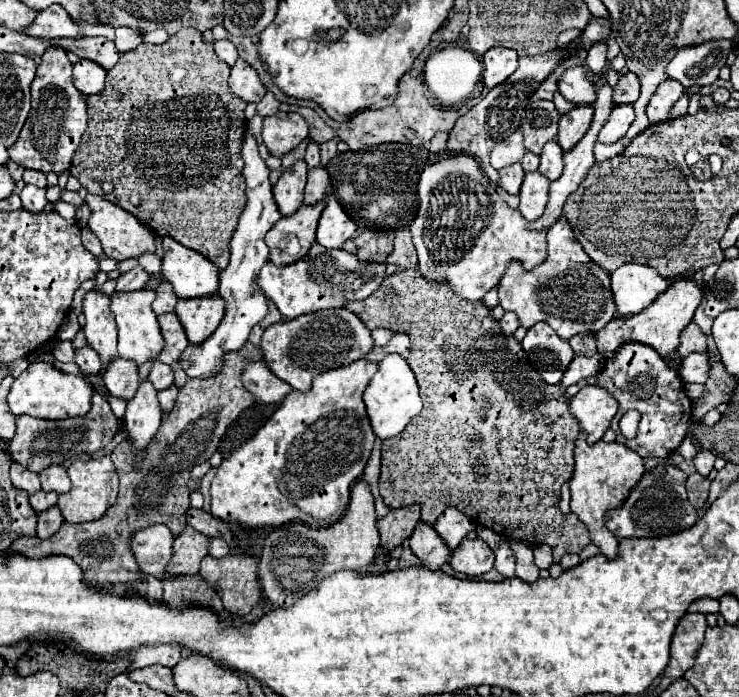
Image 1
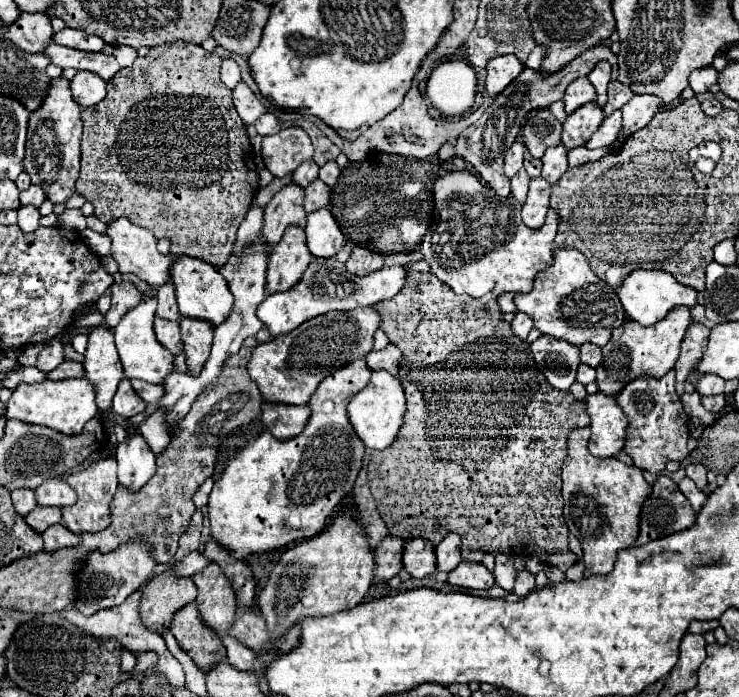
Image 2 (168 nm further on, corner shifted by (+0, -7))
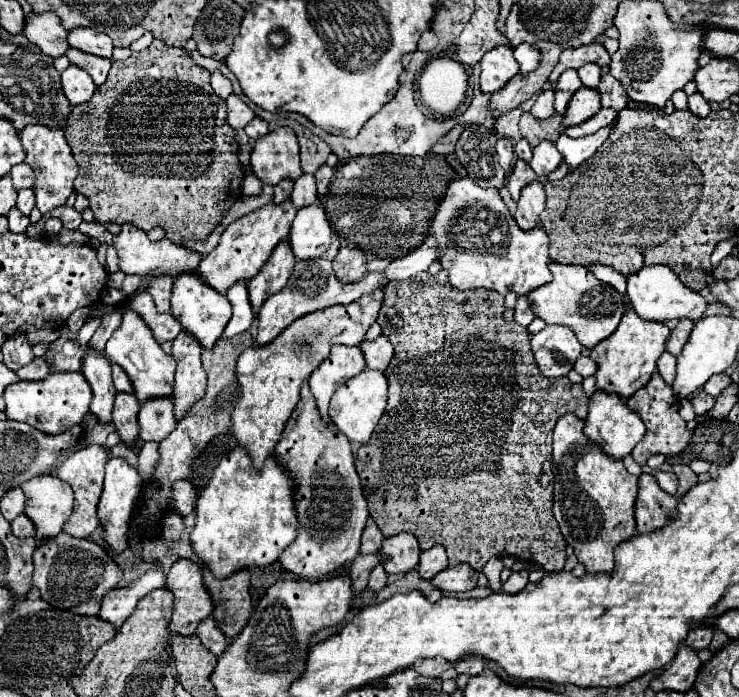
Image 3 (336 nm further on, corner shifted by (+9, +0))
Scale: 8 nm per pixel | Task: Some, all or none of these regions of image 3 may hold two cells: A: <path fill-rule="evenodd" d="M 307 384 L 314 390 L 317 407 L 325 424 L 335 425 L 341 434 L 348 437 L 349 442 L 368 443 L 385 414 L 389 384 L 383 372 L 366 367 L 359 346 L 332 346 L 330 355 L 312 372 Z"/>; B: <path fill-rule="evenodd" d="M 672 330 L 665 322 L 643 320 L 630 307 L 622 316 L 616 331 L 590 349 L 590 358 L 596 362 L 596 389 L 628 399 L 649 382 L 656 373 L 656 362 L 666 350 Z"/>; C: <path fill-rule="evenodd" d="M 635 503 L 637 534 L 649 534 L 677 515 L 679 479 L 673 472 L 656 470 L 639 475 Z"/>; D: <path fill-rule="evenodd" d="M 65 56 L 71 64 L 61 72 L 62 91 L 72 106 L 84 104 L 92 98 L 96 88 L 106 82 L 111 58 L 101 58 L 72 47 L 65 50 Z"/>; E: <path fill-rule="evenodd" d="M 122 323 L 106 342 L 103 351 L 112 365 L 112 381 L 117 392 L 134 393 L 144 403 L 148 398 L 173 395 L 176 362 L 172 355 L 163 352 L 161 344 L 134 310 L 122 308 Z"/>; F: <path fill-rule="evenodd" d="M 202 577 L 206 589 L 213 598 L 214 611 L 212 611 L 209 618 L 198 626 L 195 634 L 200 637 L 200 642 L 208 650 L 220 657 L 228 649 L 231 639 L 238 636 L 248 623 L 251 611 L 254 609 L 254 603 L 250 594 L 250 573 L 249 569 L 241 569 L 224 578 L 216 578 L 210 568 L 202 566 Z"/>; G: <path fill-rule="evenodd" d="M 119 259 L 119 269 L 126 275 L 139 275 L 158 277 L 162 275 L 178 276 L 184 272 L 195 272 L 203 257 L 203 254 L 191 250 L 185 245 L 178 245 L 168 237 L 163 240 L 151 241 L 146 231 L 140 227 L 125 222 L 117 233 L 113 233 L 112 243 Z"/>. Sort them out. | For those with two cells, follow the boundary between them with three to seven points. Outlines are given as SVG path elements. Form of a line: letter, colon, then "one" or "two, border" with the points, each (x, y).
A: two, border (367, 367), (364, 367), (356, 375), (345, 381), (331, 396), (328, 414), (333, 424)
B: one
C: two, border (653, 473), (652, 475), (656, 482), (666, 492), (677, 498)
D: two, border (71, 64), (73, 63), (81, 67), (91, 77), (96, 87)
E: two, border (111, 363), (116, 363), (127, 376), (131, 382), (133, 392)
F: two, border (211, 615), (218, 627), (230, 639)
G: one

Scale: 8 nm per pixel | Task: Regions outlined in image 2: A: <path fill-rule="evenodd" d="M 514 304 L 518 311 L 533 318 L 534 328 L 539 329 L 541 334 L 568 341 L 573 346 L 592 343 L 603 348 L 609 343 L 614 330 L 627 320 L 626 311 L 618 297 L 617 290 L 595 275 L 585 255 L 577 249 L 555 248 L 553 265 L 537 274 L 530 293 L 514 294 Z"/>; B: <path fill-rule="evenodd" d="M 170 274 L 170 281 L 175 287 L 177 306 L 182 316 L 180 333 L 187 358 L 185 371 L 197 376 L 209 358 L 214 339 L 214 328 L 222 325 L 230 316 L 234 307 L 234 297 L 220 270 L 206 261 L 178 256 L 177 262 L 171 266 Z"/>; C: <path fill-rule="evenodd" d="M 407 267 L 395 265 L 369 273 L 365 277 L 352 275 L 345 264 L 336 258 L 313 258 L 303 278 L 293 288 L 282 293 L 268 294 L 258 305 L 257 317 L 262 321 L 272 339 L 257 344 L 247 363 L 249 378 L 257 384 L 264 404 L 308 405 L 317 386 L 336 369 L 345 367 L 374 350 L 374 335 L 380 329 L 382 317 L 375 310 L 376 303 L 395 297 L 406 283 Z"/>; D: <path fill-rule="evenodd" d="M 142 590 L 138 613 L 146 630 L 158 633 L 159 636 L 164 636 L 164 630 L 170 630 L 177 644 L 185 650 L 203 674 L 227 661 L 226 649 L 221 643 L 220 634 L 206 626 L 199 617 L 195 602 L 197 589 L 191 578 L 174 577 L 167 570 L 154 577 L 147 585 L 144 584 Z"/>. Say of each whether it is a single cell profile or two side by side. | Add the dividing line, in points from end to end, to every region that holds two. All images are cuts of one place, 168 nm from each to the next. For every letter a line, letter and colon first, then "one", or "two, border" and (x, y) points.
A: one
B: two, border (182, 317), (202, 319), (214, 327)
C: two, border (373, 306), (325, 312), (303, 321), (286, 334), (272, 338)
D: two, border (194, 602), (185, 604), (176, 612), (172, 617), (170, 629)

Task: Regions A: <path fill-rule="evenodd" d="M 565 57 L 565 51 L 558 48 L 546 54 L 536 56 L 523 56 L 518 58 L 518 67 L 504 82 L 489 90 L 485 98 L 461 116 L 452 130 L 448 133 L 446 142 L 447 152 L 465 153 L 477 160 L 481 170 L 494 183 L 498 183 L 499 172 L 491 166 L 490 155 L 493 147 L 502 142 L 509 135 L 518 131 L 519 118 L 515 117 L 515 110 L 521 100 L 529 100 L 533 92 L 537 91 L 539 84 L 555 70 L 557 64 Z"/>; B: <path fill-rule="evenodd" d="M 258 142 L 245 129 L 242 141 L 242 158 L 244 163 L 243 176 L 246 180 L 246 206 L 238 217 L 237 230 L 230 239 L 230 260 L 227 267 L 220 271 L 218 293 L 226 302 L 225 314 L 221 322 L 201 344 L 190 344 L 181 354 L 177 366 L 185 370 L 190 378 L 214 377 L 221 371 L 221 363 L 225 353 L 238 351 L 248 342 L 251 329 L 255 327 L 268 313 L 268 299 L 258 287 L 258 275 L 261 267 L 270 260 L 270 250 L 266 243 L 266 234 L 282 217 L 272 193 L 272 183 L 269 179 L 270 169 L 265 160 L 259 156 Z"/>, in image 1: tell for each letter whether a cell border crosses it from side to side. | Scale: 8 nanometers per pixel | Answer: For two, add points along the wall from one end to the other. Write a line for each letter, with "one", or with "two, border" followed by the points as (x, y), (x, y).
A: one
B: one

